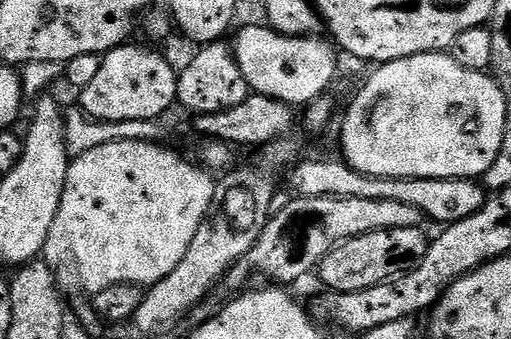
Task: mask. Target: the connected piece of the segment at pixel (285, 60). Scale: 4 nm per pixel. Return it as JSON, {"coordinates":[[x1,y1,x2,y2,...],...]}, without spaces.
{"coordinates":[[268,27,243,30,235,44,235,52,239,69,243,71,250,90,286,101,294,107,304,107,315,98,328,94,329,84,337,73,339,53,328,40,320,41,319,38,317,35,284,37]]}

